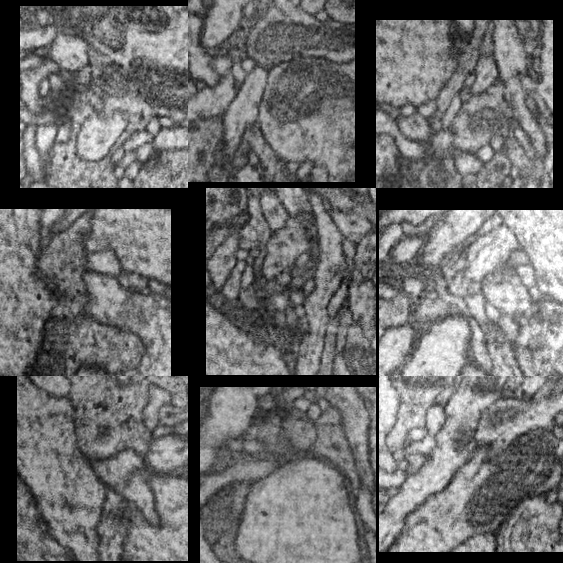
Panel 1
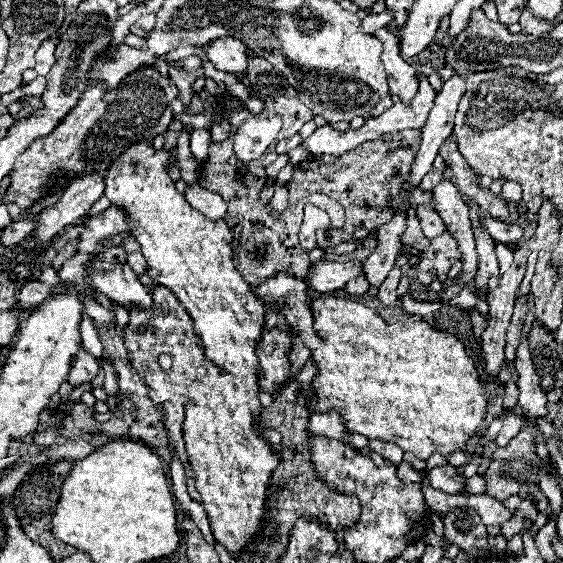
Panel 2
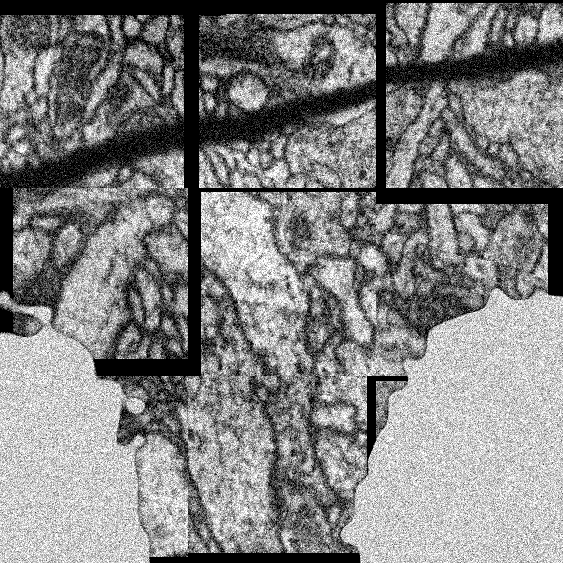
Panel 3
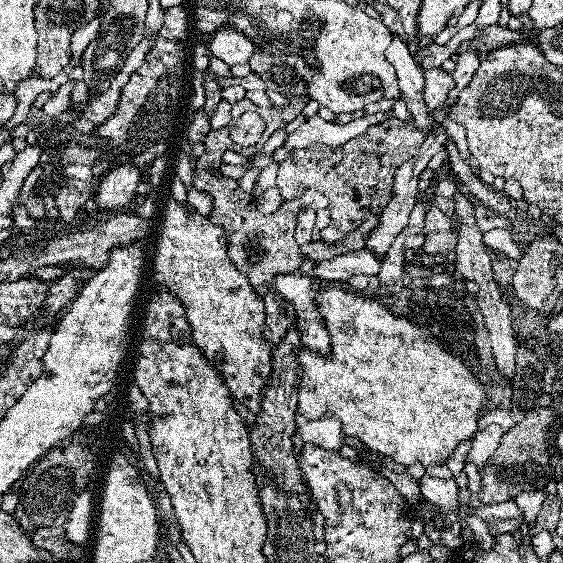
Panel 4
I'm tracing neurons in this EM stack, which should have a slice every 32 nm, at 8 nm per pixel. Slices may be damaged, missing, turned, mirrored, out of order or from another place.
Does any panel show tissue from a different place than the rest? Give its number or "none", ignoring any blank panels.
none

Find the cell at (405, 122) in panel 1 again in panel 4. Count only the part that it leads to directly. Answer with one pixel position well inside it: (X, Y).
(445, 494)

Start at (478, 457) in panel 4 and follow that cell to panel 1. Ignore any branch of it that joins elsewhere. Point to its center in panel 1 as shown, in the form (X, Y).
(486, 72)

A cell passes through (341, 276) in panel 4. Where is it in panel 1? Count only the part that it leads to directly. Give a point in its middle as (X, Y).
(167, 454)

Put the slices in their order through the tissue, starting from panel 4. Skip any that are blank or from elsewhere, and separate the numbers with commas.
4, 3, 2, 1

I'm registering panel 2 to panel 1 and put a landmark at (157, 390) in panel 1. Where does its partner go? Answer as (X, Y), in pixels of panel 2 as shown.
(314, 210)

